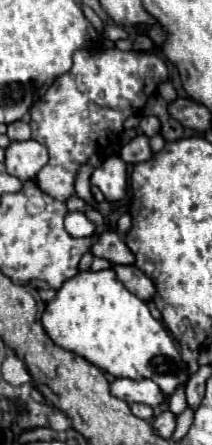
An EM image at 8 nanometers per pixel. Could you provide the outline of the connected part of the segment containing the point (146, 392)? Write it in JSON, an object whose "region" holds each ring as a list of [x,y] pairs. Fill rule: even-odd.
{"region":[[[114,379],[110,383],[110,389],[112,389],[112,395],[126,401],[126,403],[146,403],[150,407],[156,407],[164,401],[164,395],[160,393],[158,385],[152,383],[150,379],[140,379],[140,381],[134,381],[134,379]]]}

